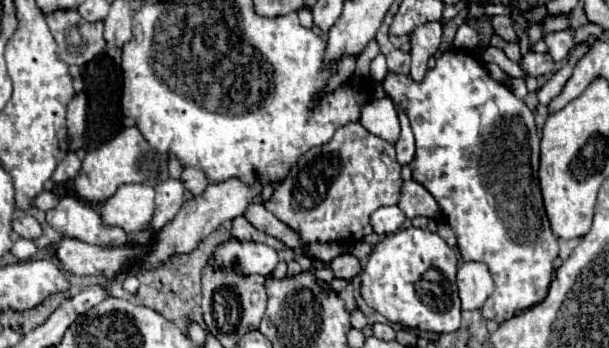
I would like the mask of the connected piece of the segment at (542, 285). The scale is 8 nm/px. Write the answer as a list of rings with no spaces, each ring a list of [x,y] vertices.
[[[445,51],[439,59],[437,65],[433,69],[427,71],[425,79],[421,83],[411,81],[407,75],[399,75],[399,73],[387,73],[385,81],[383,81],[383,89],[387,93],[387,97],[391,97],[395,103],[399,103],[405,113],[409,115],[411,121],[411,129],[415,135],[415,159],[411,161],[411,171],[413,171],[413,179],[417,183],[421,183],[439,203],[443,215],[447,217],[449,225],[453,227],[455,235],[457,235],[457,247],[459,253],[463,255],[465,261],[481,261],[489,267],[493,281],[495,281],[495,291],[491,293],[491,297],[485,301],[481,313],[485,319],[495,319],[499,323],[515,317],[519,311],[527,311],[527,307],[533,307],[535,303],[541,303],[547,297],[551,279],[553,279],[553,261],[559,257],[559,245],[557,245],[557,237],[551,233],[549,227],[549,219],[543,207],[543,199],[541,199],[541,187],[539,187],[539,137],[537,137],[537,129],[535,129],[535,121],[533,121],[533,113],[527,109],[527,105],[523,101],[519,101],[505,85],[497,83],[491,79],[491,75],[479,65],[477,59],[473,59],[467,53],[461,51]]]

